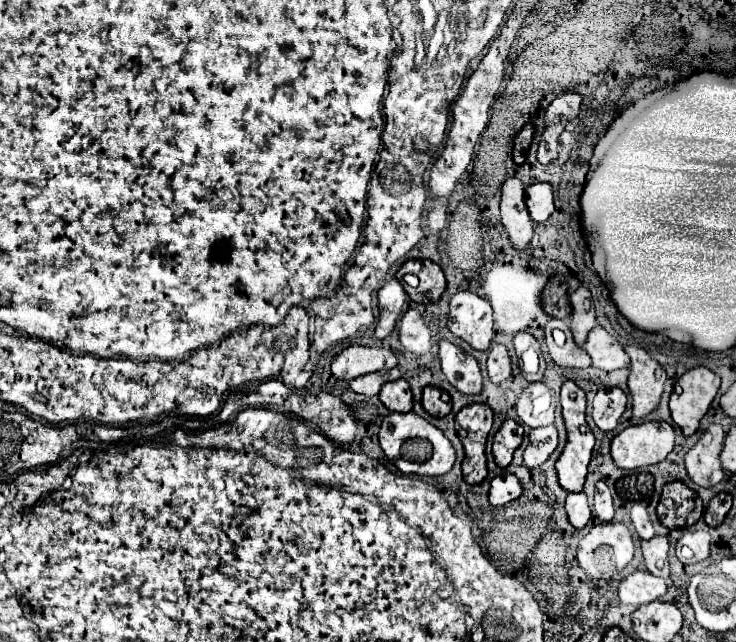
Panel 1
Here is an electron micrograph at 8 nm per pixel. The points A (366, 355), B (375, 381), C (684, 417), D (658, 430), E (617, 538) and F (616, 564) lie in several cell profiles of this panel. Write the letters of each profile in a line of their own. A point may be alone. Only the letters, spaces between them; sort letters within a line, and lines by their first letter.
A
B
C
D
E F

